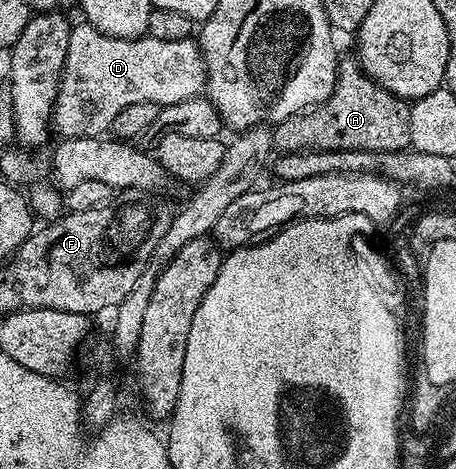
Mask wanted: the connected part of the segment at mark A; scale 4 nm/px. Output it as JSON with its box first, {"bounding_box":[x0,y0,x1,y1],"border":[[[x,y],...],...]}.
{"bounding_box":[273,58,412,151],"border":[[[343,58],[338,65],[334,92],[323,103],[290,115],[273,128],[273,150],[292,151],[404,151],[410,147],[412,117],[410,103],[388,93],[375,79],[369,79],[357,58]]]}

